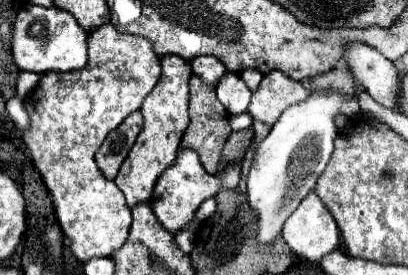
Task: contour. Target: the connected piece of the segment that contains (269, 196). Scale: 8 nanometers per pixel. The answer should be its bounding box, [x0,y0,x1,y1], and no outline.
[246,94,358,246]

